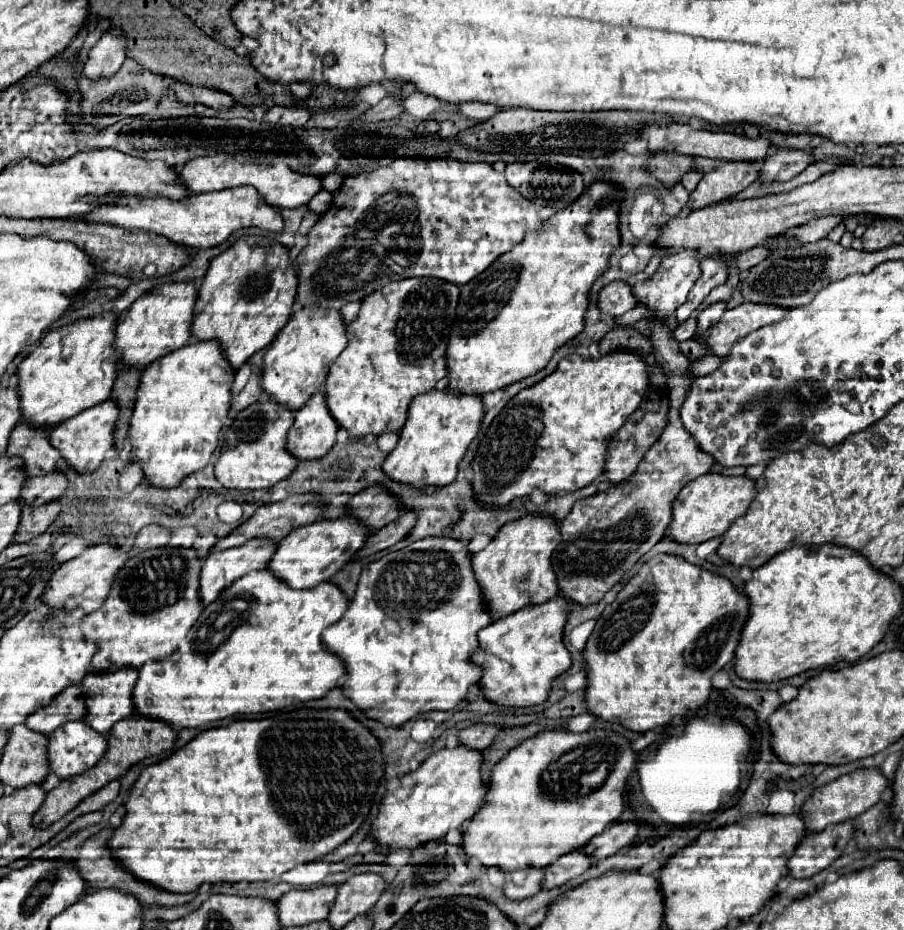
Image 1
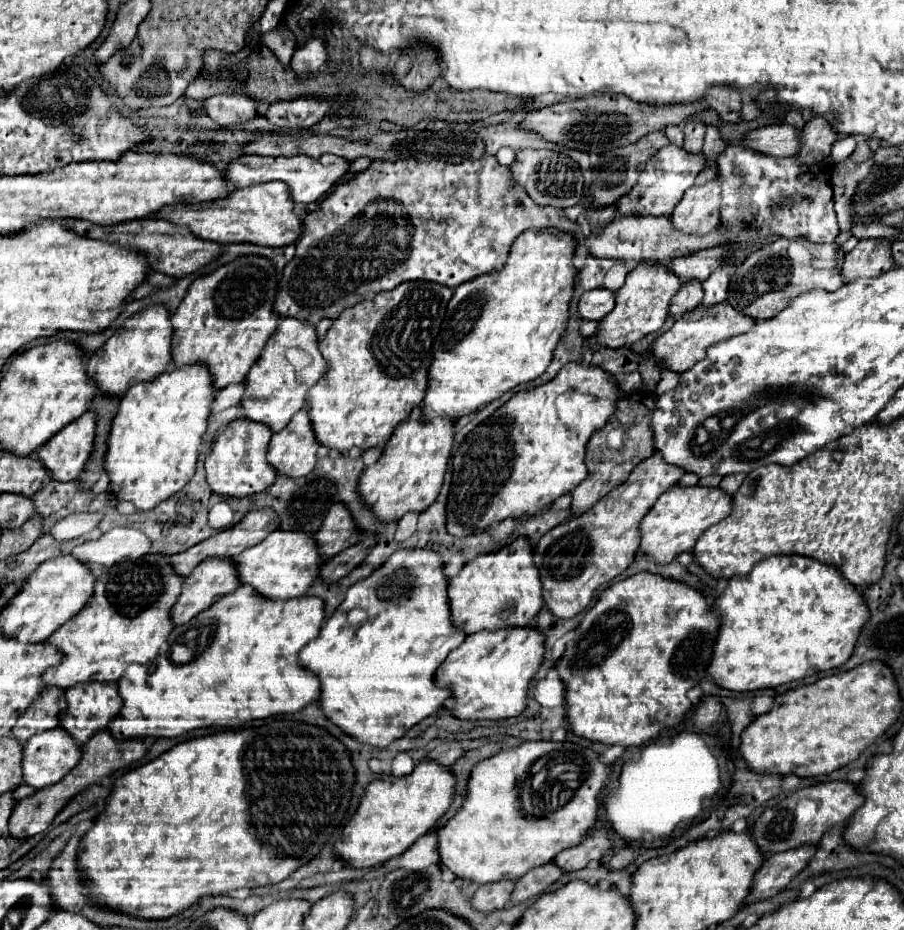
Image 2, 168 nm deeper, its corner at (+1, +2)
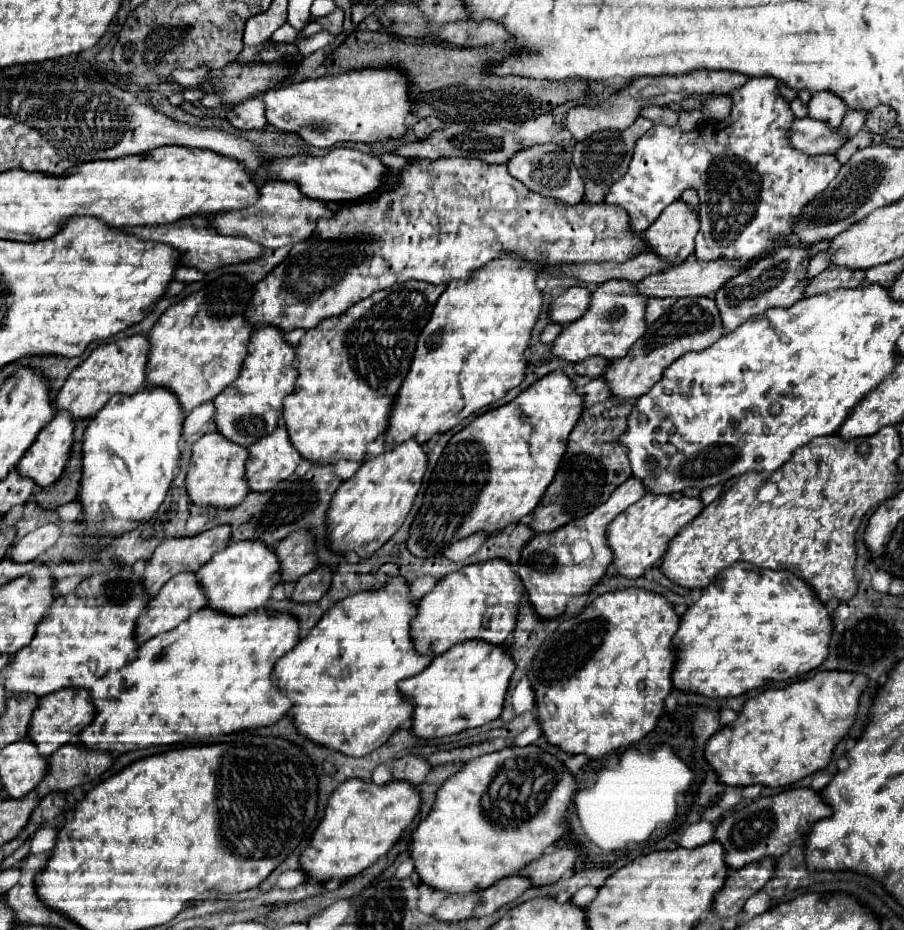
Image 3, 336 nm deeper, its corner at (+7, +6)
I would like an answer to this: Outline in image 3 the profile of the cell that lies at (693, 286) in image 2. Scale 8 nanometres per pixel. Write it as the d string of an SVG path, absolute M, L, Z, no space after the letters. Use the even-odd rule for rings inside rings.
M649 299L645 307L645 321L655 323L669 305L673 305L673 299Z

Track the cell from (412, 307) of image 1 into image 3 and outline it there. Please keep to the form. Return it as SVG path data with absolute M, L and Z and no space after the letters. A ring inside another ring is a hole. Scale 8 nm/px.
M395 283L377 295L355 303L349 311L325 319L321 327L307 331L295 347L295 369L299 377L295 389L283 403L283 425L287 427L291 445L299 455L311 463L337 463L341 459L363 461L367 445L387 431L393 399L409 371L415 343L425 323L431 319L435 301L443 293L445 285L431 283Z

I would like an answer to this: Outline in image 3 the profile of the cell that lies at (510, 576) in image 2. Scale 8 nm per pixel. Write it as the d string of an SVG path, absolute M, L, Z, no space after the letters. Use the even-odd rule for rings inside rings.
M503 559L467 565L441 579L433 591L417 601L417 615L411 621L411 637L419 655L443 655L463 641L505 643L517 623L517 605L523 597L521 581L515 567Z

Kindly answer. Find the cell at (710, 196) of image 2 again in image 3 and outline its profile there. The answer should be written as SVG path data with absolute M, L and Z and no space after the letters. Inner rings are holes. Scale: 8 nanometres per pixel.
M677 201L659 215L659 219L649 227L649 231L643 233L643 241L647 249L661 259L681 263L689 255L693 255L697 227L697 215L683 201Z

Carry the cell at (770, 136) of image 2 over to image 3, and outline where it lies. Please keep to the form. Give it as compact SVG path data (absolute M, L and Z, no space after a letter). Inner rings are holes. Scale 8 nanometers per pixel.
M811 117L795 119L791 127L791 143L809 155L835 155L847 143L847 139L849 137L841 127L833 129L829 123L815 121Z

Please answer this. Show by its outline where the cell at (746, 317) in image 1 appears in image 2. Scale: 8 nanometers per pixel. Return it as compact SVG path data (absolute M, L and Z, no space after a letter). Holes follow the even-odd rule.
M719 303L715 307L697 307L689 313L685 313L681 319L675 321L675 325L663 333L661 337L655 339L655 343L651 345L651 355L655 355L657 363L663 363L667 367L671 367L673 371L677 373L683 373L687 369L691 369L697 361L705 359L707 355L707 349L719 341L725 341L733 335L739 335L739 333L747 333L753 329L757 321L737 309L733 309L729 303Z

